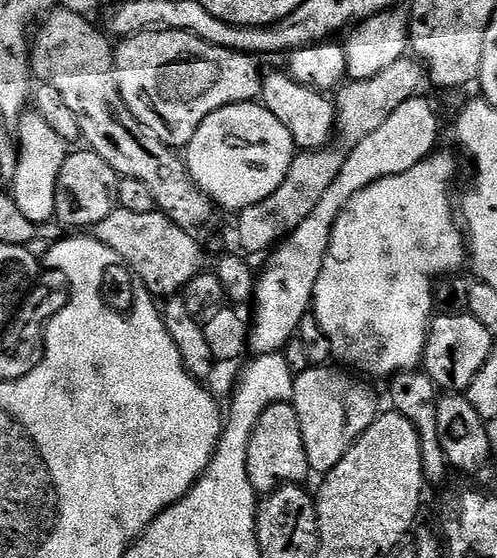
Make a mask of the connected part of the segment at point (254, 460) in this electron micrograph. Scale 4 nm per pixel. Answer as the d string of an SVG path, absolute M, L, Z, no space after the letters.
M292 402L276 403L263 409L263 417L259 417L259 425L255 425L251 433L251 445L247 445L247 477L251 477L254 491L264 497L288 483L304 484L308 475L311 468L303 445L303 429Z

